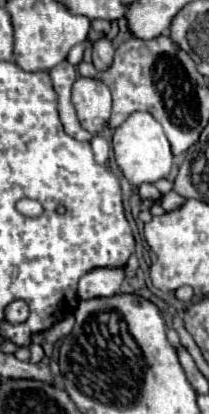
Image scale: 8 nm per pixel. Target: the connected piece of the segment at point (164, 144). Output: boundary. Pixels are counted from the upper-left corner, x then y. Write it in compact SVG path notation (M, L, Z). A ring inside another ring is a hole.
M133 113L129 121L119 125L113 133L113 153L119 169L127 177L129 183L141 185L141 183L155 183L157 179L163 179L169 175L173 165L171 145L169 139L161 127L159 121L155 121L149 113Z

